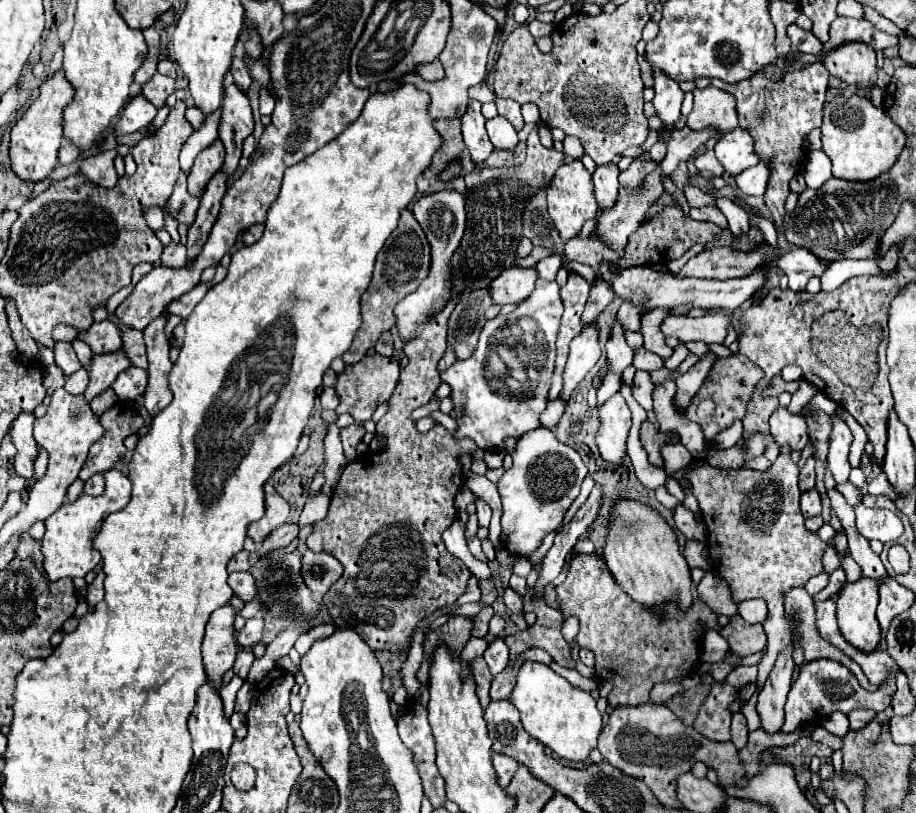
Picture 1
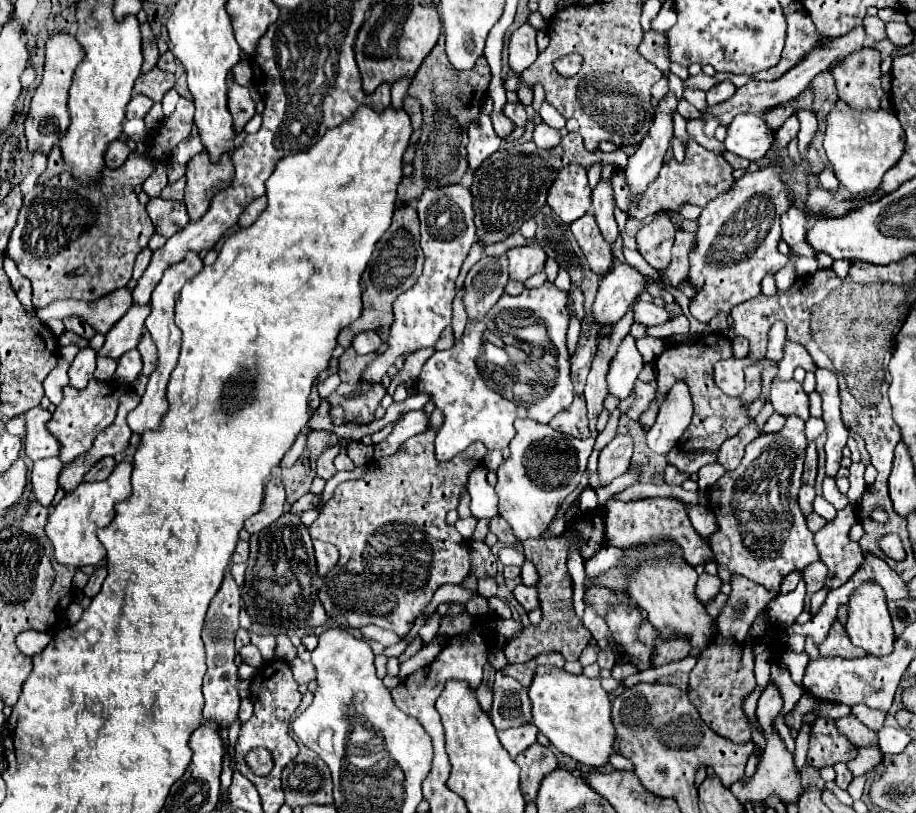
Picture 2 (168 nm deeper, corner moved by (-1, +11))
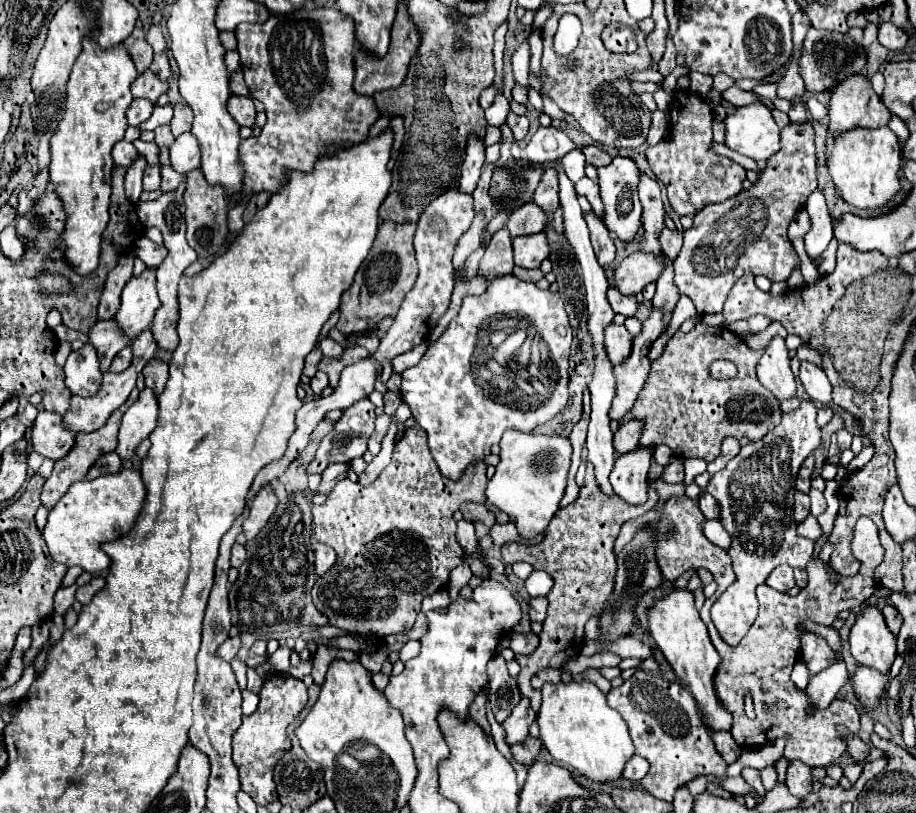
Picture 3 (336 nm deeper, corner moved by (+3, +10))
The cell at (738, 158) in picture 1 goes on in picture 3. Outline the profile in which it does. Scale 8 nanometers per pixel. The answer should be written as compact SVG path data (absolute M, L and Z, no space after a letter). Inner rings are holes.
M750 104L730 112L726 122L726 146L764 164L772 152L780 150L780 128L770 110L762 104Z

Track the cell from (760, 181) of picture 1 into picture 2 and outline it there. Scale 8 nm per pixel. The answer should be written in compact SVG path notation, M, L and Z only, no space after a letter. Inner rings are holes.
M790 117L778 131L776 131L776 145L778 147L786 147L788 145L788 141L792 139L792 137L796 137L796 133L800 131L800 123L798 123L798 117Z

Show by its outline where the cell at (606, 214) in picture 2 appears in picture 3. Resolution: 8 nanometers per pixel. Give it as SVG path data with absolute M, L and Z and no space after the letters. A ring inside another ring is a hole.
M584 212L584 220L588 224L592 246L594 246L594 252L596 252L600 266L610 266L614 256L616 256L616 248L612 244L608 228L604 226L604 222L594 212Z

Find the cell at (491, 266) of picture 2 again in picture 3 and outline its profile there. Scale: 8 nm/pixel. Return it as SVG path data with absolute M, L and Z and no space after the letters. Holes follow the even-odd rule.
M498 230L492 236L492 242L480 262L478 278L484 278L486 282L492 282L496 278L512 274L514 260L512 260L512 240L508 230Z

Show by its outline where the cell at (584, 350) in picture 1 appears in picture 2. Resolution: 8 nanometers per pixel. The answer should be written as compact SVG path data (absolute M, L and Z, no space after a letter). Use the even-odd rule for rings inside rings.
M628 263L614 265L606 277L600 279L600 289L594 301L594 319L596 323L620 321L640 293L646 289L648 277L642 275L636 267Z

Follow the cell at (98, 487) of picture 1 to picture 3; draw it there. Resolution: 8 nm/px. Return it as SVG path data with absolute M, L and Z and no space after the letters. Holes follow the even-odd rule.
M116 452L104 454L86 474L86 478L98 478L102 474L110 474L110 472L118 472L120 470L120 456Z

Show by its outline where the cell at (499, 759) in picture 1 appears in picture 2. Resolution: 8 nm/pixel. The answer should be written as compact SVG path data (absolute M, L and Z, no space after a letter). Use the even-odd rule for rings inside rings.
M534 723L498 731L498 739L504 745L504 749L510 753L512 759L520 755L524 749L528 749L532 743L536 743L536 735L538 735L538 729Z

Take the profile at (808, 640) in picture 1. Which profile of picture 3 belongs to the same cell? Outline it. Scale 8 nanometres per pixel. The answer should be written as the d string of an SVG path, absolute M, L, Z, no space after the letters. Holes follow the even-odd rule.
M784 564L784 566L778 566L770 576L768 576L768 586L772 586L774 590L778 592L790 592L794 588L794 572L792 572L792 566Z

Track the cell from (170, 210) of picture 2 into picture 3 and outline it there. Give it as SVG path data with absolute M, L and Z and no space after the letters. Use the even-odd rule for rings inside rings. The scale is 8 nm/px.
M162 166L162 192L176 192L178 186L184 182L184 176L178 174L174 168Z

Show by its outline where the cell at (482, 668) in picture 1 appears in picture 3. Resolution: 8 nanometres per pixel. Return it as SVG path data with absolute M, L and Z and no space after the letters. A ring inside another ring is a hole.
M480 690L470 706L470 716L474 722L478 722L482 726L484 732L490 734L490 724L488 724L488 718L486 718L486 702L488 702L488 696L486 696L486 690Z

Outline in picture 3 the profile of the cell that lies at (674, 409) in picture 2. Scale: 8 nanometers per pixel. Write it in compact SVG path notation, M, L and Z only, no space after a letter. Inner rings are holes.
M638 446L636 450L620 456L610 474L614 494L630 504L642 504L648 490L648 468L654 456L654 446Z

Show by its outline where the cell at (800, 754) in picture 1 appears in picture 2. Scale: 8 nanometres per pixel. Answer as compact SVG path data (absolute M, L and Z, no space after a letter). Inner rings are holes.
M820 717L812 727L808 763L814 767L826 767L836 763L848 763L856 757L858 747L848 741L838 729L836 721L830 717Z

